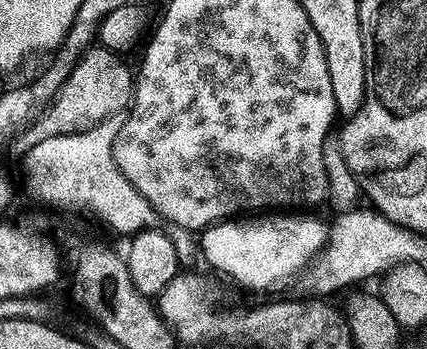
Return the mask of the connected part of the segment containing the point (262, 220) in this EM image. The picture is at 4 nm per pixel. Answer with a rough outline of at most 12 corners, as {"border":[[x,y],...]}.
{"border":[[307,211],[202,230],[203,257],[247,289],[283,289],[323,252]]}

